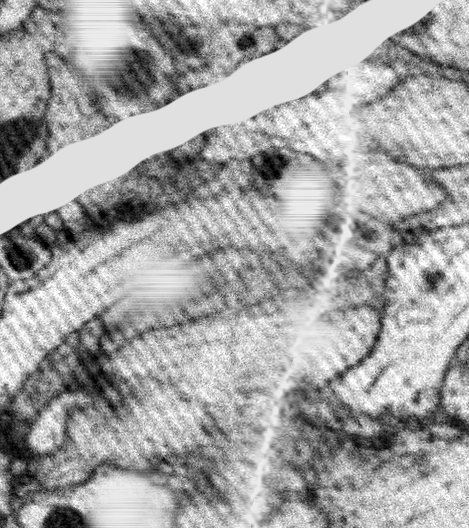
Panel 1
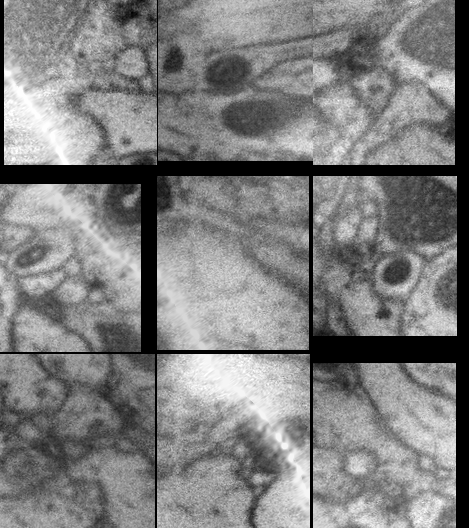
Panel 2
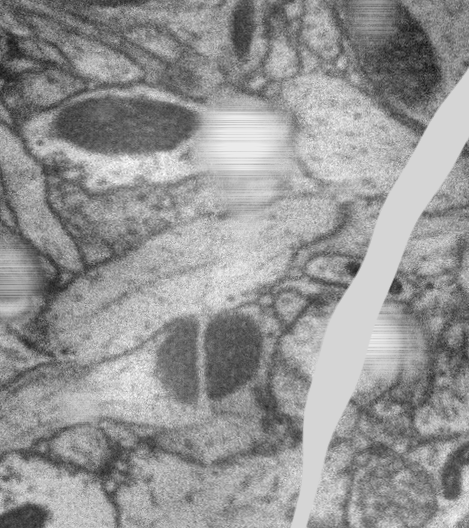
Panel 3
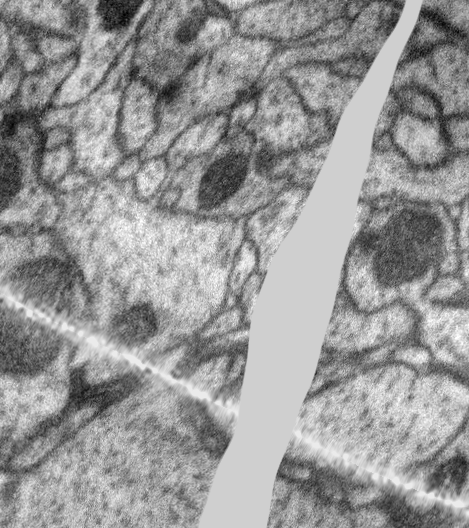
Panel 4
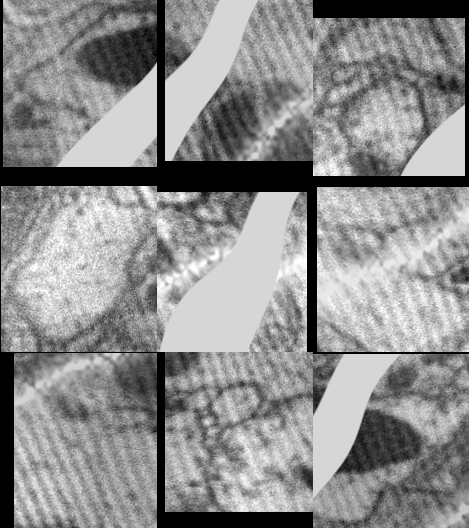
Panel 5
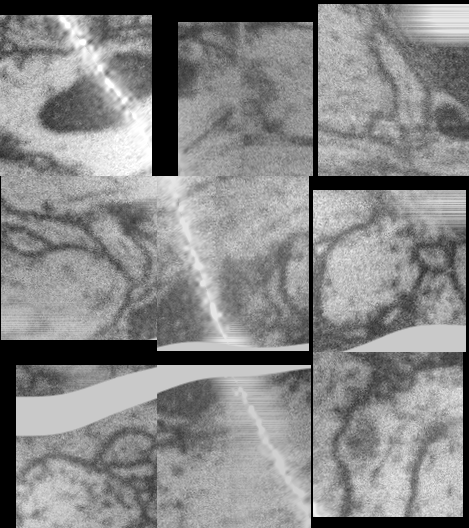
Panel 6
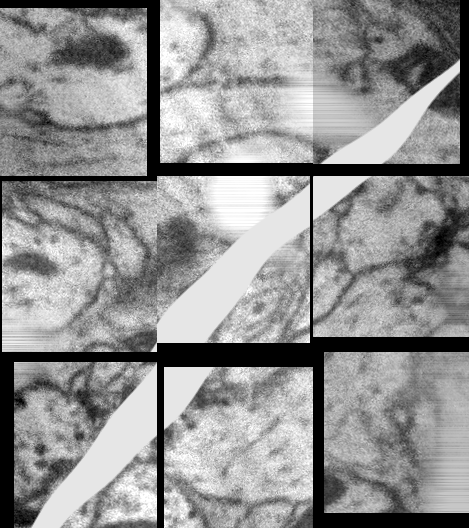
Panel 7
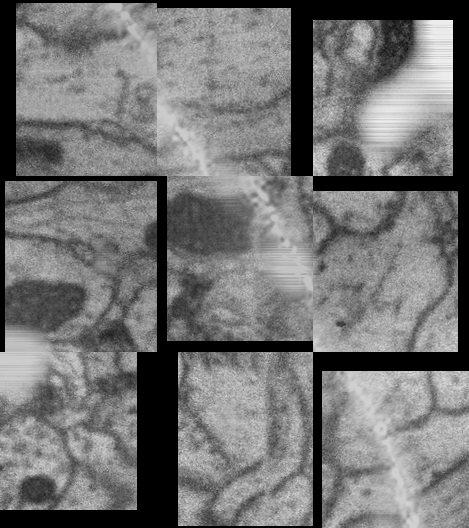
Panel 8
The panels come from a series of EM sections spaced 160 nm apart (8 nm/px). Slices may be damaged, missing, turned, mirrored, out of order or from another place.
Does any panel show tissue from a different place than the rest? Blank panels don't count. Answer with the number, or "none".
4

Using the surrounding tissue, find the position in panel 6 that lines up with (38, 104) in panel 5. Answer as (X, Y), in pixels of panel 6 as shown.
(258, 118)

